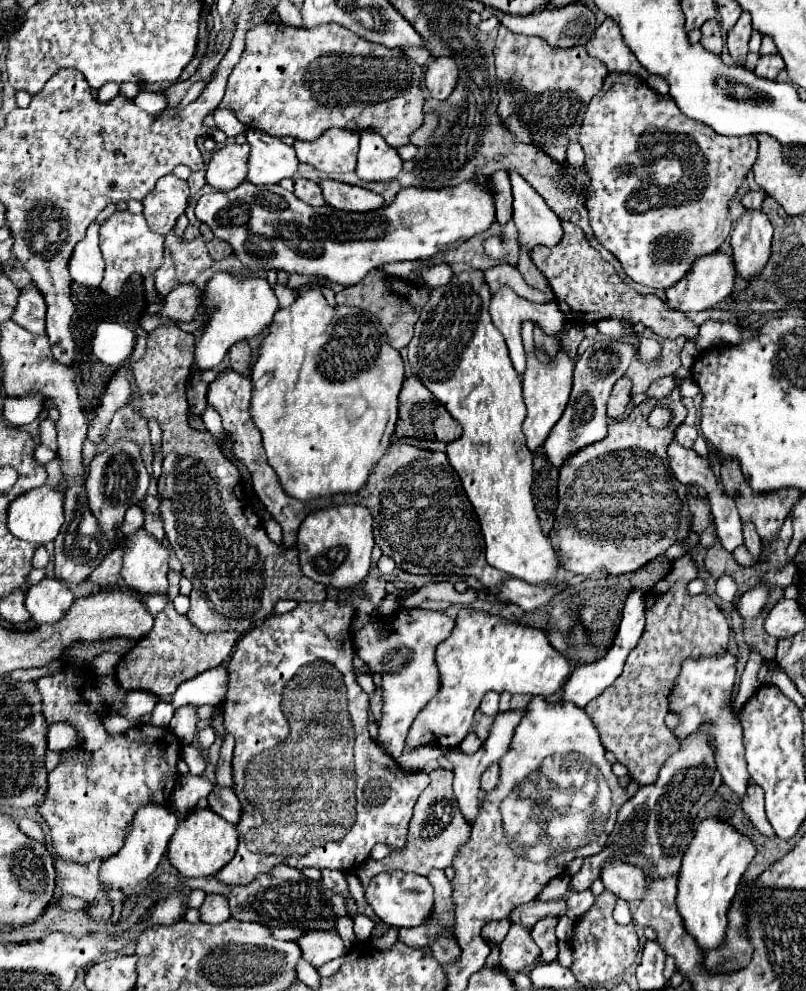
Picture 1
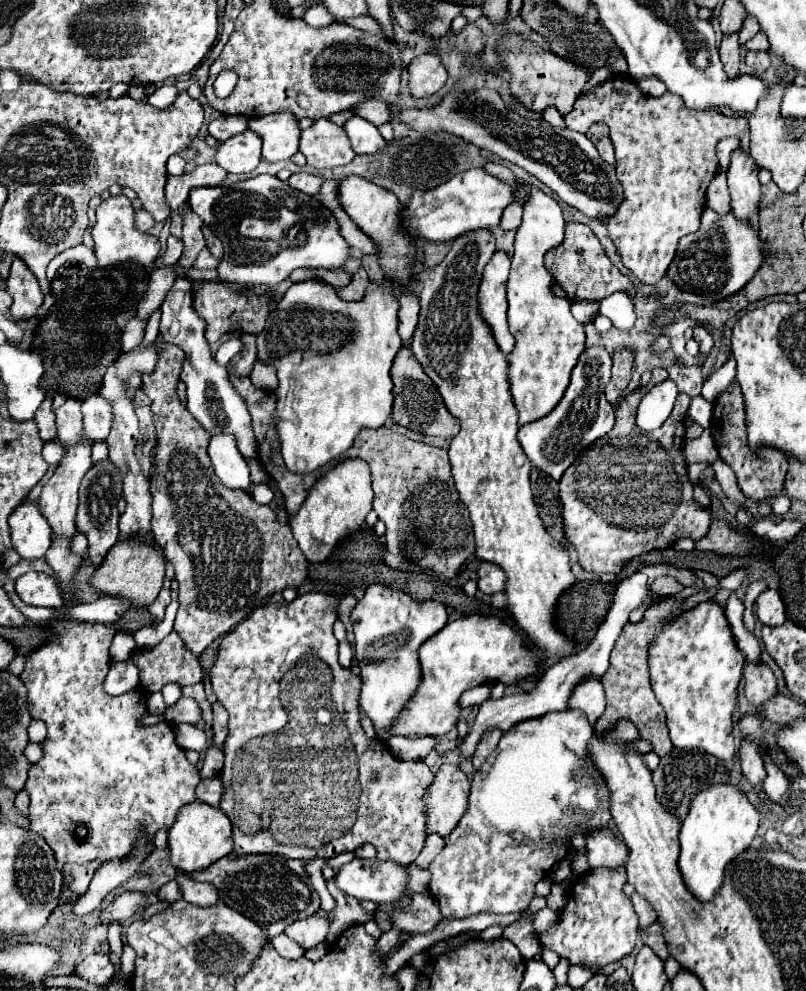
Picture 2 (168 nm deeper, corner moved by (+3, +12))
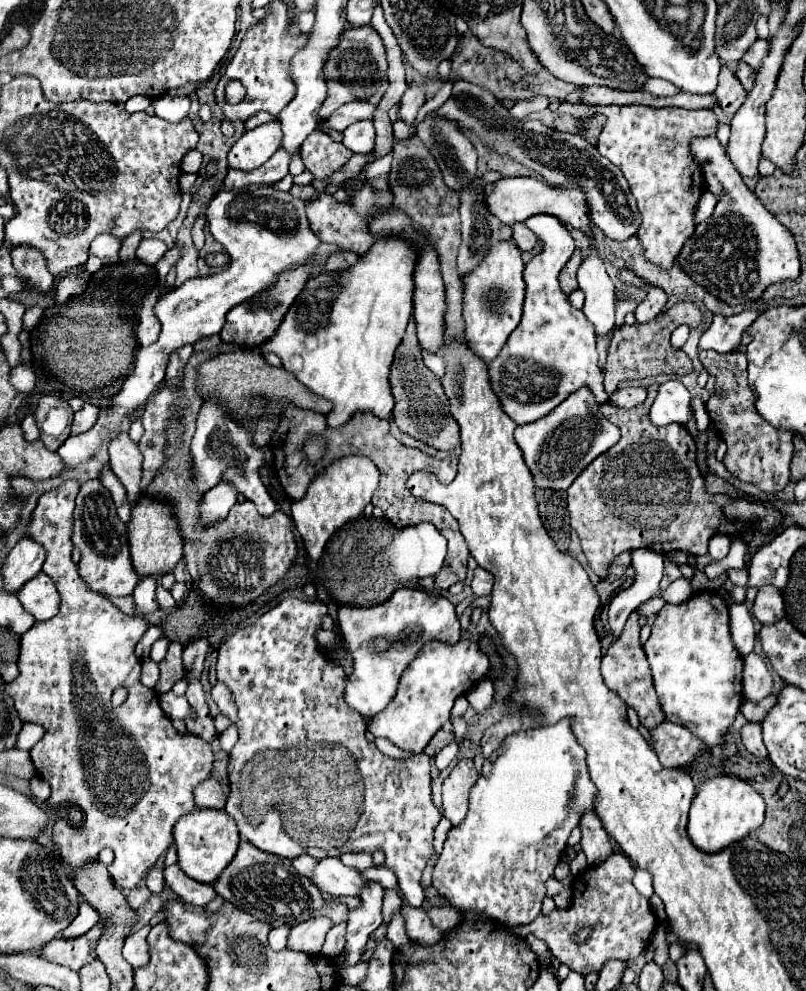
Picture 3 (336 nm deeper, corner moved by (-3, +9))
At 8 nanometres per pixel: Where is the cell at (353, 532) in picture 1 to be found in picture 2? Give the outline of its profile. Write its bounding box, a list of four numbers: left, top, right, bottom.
[289,459,373,563]

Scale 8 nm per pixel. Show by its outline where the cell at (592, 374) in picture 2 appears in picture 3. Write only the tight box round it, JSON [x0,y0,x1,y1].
[515,388,621,490]

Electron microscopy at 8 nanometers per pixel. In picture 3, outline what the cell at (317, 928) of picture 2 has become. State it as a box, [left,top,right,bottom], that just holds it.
[287,916,333,954]

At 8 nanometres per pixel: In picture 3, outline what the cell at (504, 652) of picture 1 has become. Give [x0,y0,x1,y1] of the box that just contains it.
[367,640,489,754]

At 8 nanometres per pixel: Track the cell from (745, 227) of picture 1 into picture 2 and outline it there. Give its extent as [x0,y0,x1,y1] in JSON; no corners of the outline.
[727,153,761,223]

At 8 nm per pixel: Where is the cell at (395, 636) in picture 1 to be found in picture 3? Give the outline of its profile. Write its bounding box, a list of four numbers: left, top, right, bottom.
[337,588,461,718]

